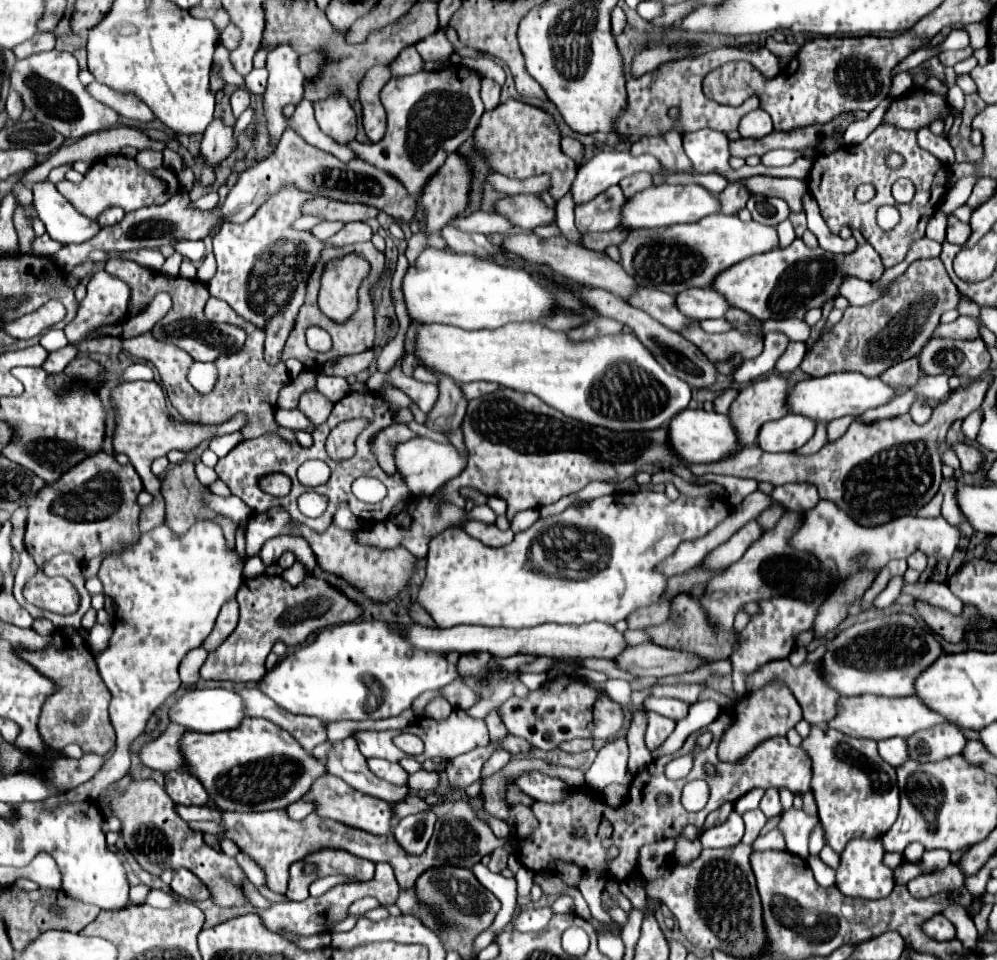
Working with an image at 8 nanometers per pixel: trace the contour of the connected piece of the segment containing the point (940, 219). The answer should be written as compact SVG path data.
M934 213L932 219L928 221L928 227L926 227L926 237L928 239L934 239L938 243L944 243L944 237L946 237L946 219L948 215L944 213Z

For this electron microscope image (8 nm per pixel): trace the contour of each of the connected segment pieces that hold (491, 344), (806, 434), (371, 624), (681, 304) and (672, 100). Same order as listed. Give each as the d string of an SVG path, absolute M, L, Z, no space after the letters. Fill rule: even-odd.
M508 323L498 329L478 331L464 331L448 325L420 325L416 329L414 357L426 369L448 375L458 383L494 381L520 393L532 393L562 411L566 417L610 431L650 431L666 427L668 421L690 403L690 385L668 375L634 333L618 333L574 343L566 337L566 333L550 331L540 323Z
M788 413L782 419L768 421L762 425L758 433L758 445L762 451L770 453L796 451L814 435L814 429L814 421L796 413Z
M354 621L322 629L314 643L286 655L260 681L258 689L290 713L330 721L364 721L400 715L424 691L438 691L458 677L446 655L418 651L384 621Z
M684 289L676 295L676 307L680 313L694 321L718 319L728 311L728 301L714 289Z
M718 47L714 51L708 51L708 53L700 55L700 57L662 63L652 73L646 73L638 79L630 79L626 83L628 111L618 119L618 125L616 125L618 133L634 135L634 137L654 137L654 135L664 135L664 133L674 131L674 129L678 133L688 133L688 131L696 131L696 129L702 129L702 127L710 127L710 129L716 129L716 131L736 129L742 115L760 107L758 97L748 97L740 107L726 107L726 105L720 105L720 103L708 99L702 93L702 79L710 71L714 71L716 67L720 67L728 61L738 61L738 59L744 59L744 61L752 63L766 79L774 79L780 73L778 57L772 51L768 51L766 47L758 47L758 49L752 49L752 51L744 51L740 47L738 49ZM674 107L678 109L678 117L668 119L668 111L674 109Z

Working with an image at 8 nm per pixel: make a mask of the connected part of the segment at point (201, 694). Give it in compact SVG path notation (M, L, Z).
M190 689L186 691L168 711L168 717L172 723L178 723L186 727L188 731L200 731L200 733L216 733L226 731L236 725L240 725L244 711L242 701L234 691L226 689Z

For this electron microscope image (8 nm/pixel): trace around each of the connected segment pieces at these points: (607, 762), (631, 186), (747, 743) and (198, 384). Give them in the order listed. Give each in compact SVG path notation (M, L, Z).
M616 737L612 741L606 741L602 749L598 751L596 761L586 771L586 785L602 791L610 783L630 783L632 775L626 769L628 761L628 743L626 737Z
M634 173L634 175L628 175L620 181L620 187L624 191L626 197L632 197L632 193L638 193L642 189L648 189L652 187L652 177L648 173Z
M774 681L740 699L738 705L734 707L734 717L736 717L734 725L724 733L718 747L720 761L738 761L740 757L744 757L744 753L748 753L748 749L754 749L760 741L776 735L784 737L802 719L802 709L794 695L790 693L790 689L784 683Z
M194 363L188 371L188 381L196 391L208 393L216 383L216 367L210 363Z

